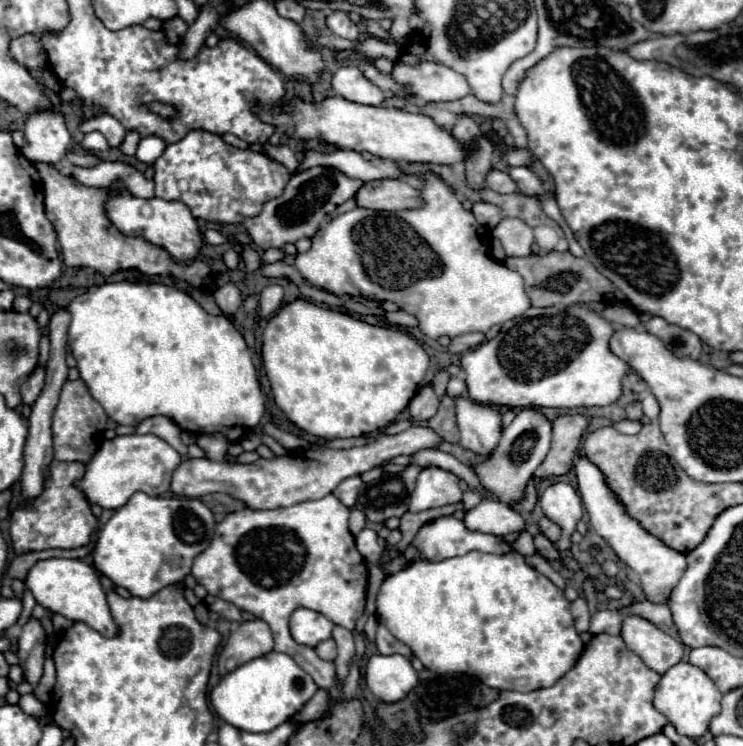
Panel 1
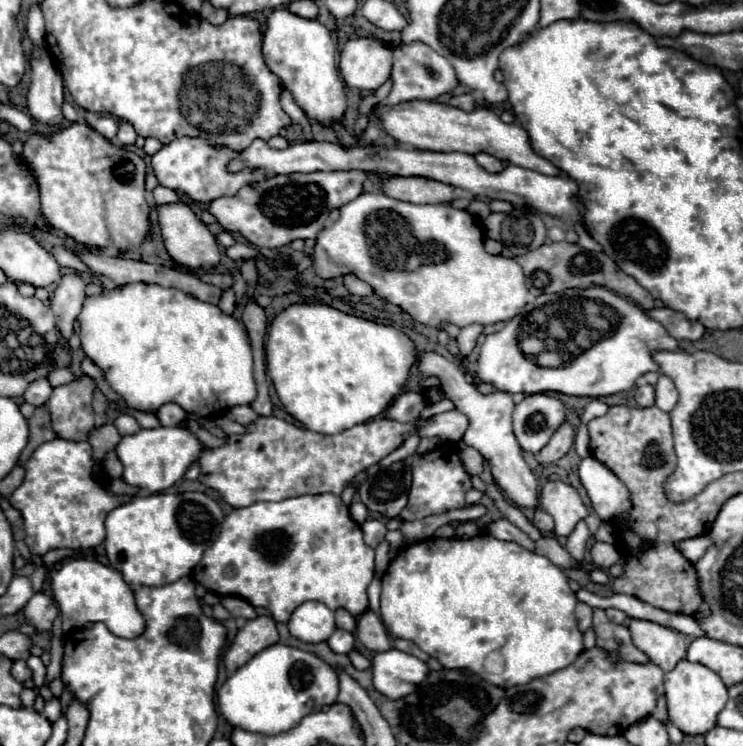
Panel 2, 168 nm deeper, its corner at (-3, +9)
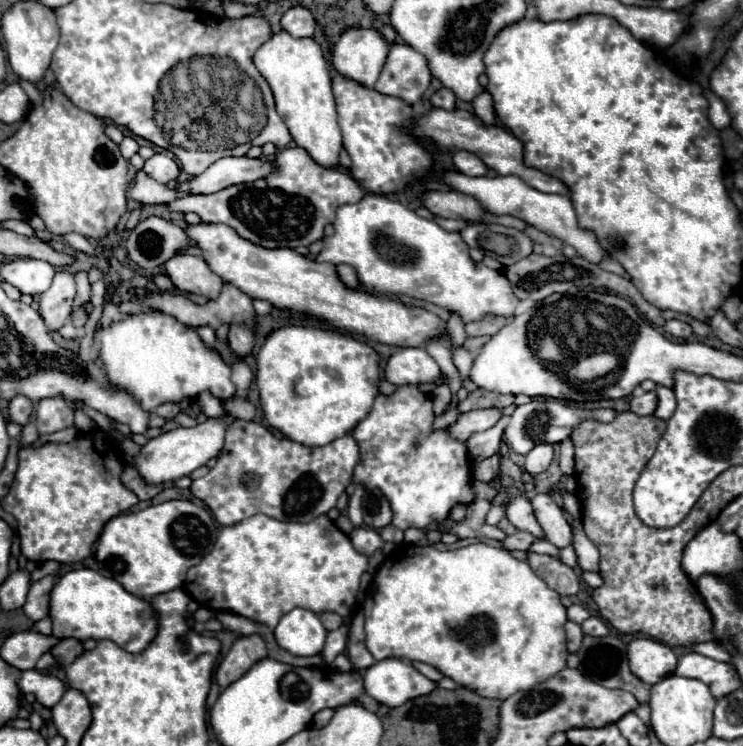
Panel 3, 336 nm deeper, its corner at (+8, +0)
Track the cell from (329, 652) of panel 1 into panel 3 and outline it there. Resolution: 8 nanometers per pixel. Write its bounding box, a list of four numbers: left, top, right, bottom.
[321,625,349,665]

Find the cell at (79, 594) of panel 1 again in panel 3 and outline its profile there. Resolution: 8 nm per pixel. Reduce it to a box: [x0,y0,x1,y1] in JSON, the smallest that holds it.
[49,569,157,653]

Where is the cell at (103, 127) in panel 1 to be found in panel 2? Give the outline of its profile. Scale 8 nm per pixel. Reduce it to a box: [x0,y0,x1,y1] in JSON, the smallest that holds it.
[114,122,138,146]

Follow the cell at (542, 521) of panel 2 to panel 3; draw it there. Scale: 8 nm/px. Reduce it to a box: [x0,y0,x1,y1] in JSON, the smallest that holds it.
[503,531,535,551]

